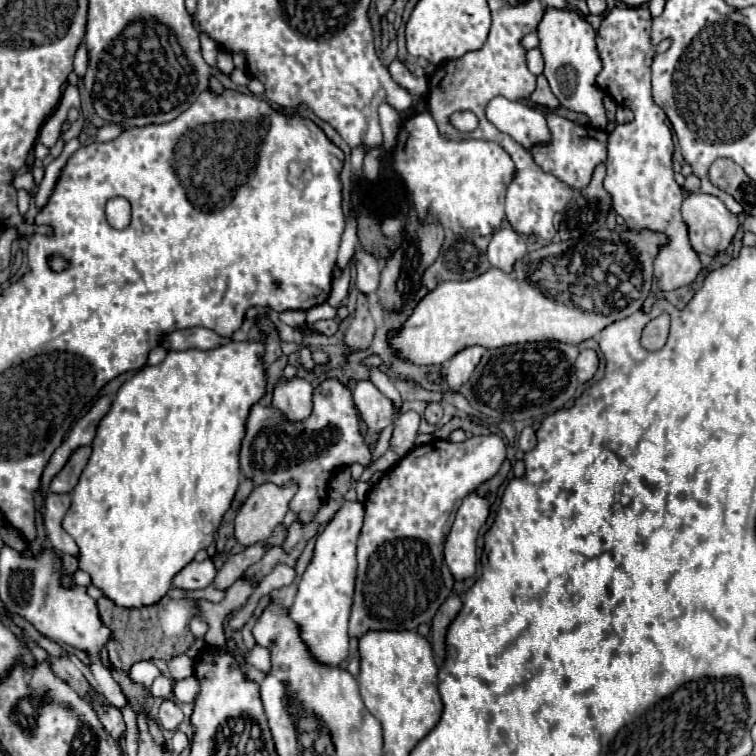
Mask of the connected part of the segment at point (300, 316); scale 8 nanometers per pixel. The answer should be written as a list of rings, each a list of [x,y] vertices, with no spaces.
[[[283,311],[283,313],[279,315],[279,319],[281,319],[283,323],[287,323],[287,325],[295,327],[295,325],[305,323],[305,313],[303,313],[303,311]]]

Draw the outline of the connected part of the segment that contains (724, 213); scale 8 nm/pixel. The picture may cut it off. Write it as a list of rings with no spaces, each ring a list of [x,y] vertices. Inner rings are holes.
[[[705,193],[687,195],[683,199],[681,215],[689,227],[689,239],[691,239],[693,249],[697,253],[707,253],[707,255],[725,251],[741,225],[737,215],[731,215],[719,197],[705,195]],[[709,229],[717,229],[721,233],[721,241],[717,249],[709,249],[703,241]]]

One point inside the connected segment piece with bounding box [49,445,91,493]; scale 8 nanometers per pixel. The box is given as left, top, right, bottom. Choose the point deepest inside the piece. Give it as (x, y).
(64, 481)

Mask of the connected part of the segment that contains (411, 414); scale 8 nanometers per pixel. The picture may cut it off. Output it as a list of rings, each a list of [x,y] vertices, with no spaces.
[[[407,411],[399,417],[399,421],[395,423],[393,429],[393,437],[391,437],[391,447],[395,447],[395,451],[403,457],[407,451],[411,451],[415,435],[417,435],[417,427],[419,427],[419,415],[415,411]]]

